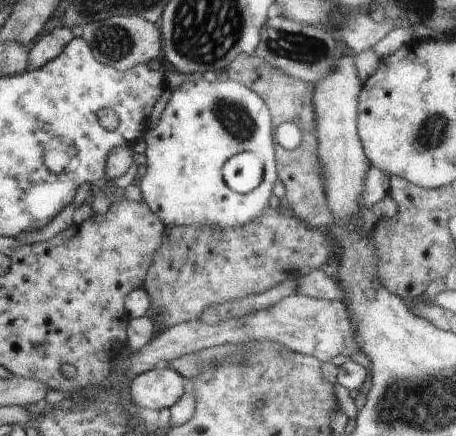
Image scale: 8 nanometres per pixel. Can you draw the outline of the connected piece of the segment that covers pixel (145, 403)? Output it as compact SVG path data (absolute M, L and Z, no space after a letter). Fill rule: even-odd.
M165 365L138 374L131 381L131 407L162 410L176 404L186 389L187 382L175 370Z

